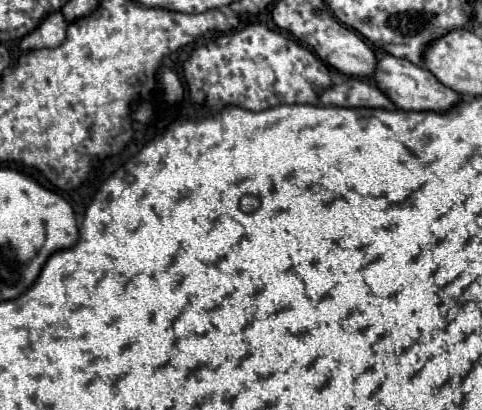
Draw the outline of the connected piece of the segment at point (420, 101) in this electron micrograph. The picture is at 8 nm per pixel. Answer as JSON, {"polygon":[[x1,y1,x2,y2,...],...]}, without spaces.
{"polygon":[[386,54,384,58,380,58,376,62,376,70,374,70,374,82,376,86,402,110,434,110,434,112,444,112,448,108,452,108,458,100,460,94,456,94,450,88,444,88,444,84,440,84,426,68,416,66,408,60,402,58,394,58,390,54]]}

